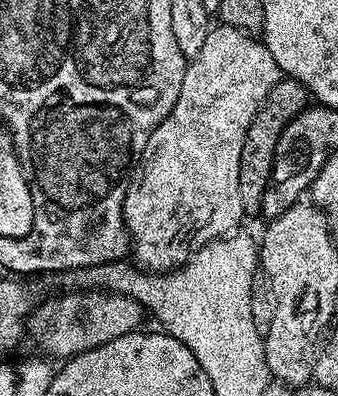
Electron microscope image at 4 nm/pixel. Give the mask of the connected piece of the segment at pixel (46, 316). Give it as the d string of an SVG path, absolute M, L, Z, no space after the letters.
M67 290L62 294L60 300L47 300L40 308L38 305L29 316L29 336L39 343L41 351L48 352L43 353L48 357L80 356L85 350L93 350L136 331L145 317L143 305L120 292Z

